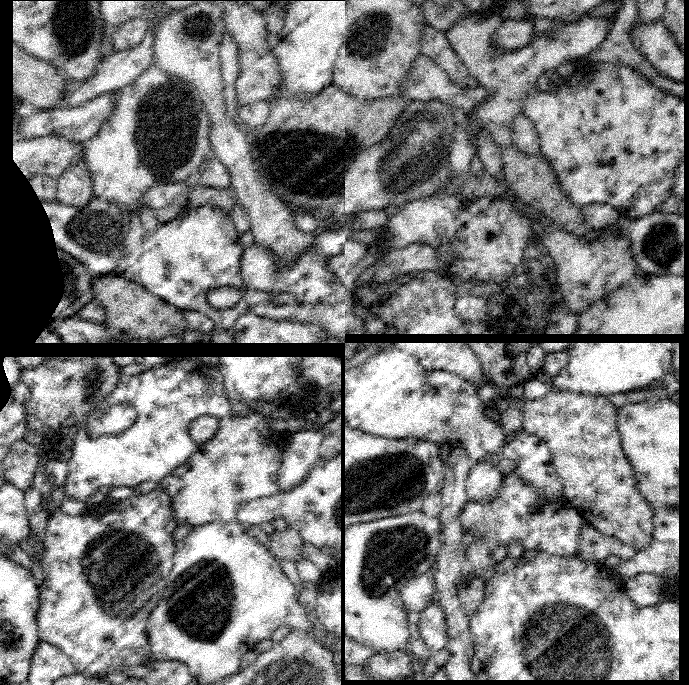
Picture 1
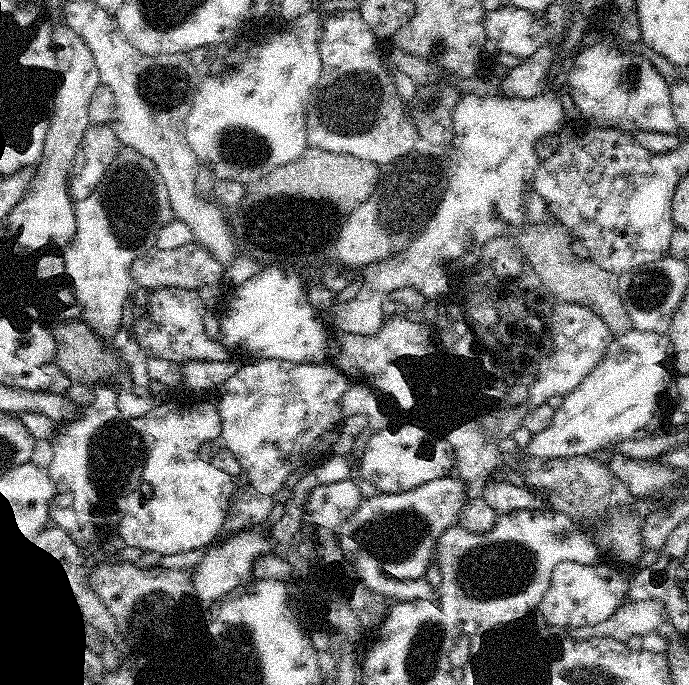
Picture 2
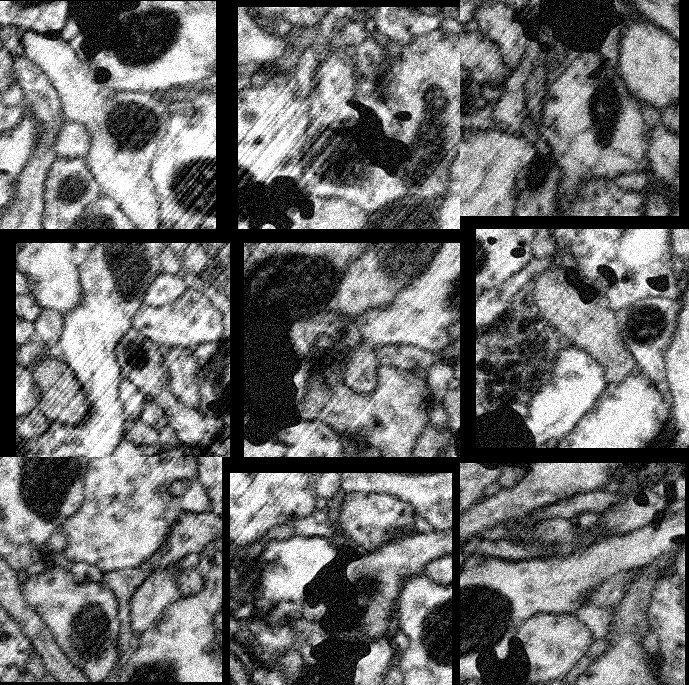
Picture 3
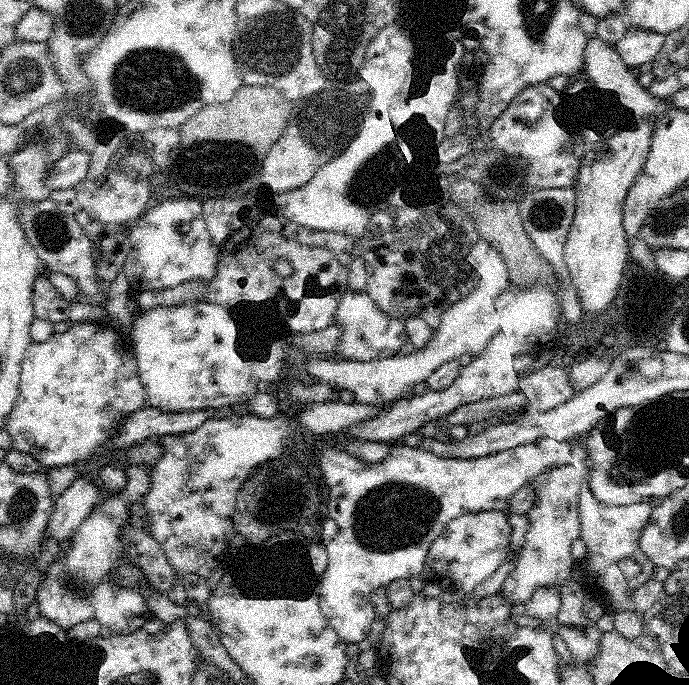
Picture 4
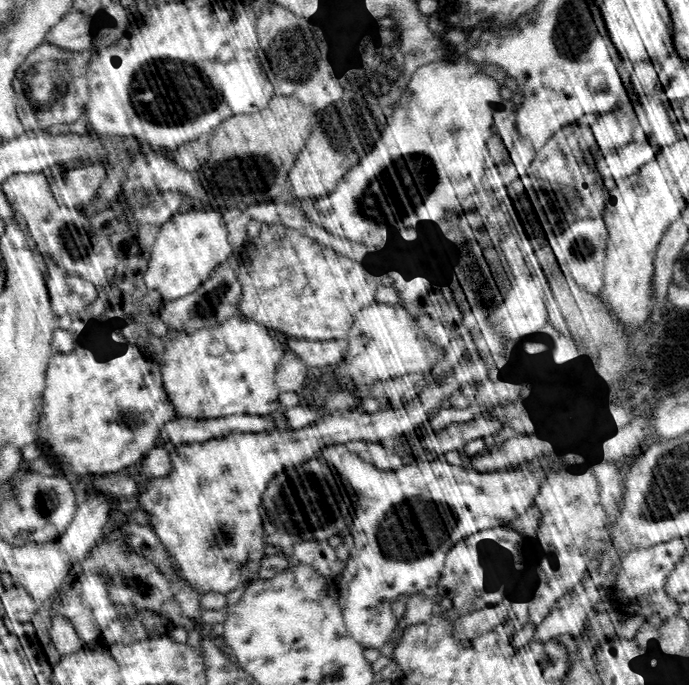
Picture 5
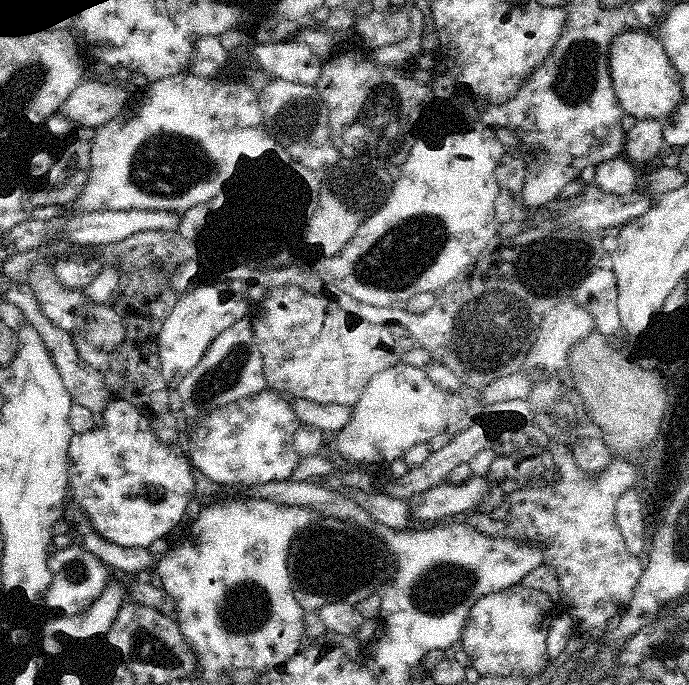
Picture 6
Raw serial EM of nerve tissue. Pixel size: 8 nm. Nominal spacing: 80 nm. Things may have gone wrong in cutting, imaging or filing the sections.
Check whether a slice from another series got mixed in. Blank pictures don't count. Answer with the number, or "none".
none

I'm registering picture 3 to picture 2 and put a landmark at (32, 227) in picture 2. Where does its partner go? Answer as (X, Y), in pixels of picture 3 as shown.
(29, 277)

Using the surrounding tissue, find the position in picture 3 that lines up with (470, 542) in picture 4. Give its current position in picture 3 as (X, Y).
(544, 644)

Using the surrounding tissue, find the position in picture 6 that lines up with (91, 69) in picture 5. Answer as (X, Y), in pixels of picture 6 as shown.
(95, 144)

